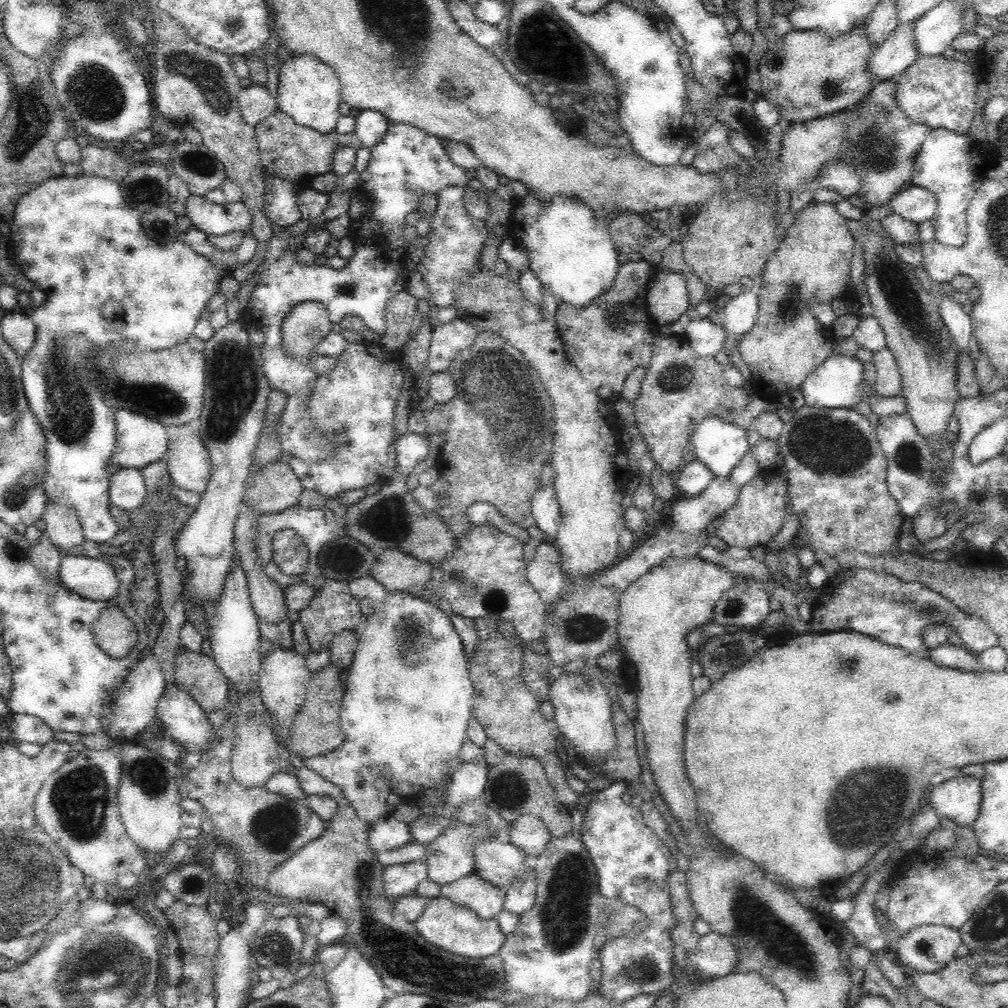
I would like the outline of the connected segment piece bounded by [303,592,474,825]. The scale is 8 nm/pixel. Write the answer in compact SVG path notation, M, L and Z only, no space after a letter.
M389 592L380 604L372 609L372 614L368 614L365 630L357 638L356 650L353 656L350 671L347 676L346 692L343 694L339 723L344 733L344 742L340 748L336 748L327 755L316 756L312 759L304 759L304 766L310 768L314 773L322 776L325 780L336 784L344 793L350 805L356 810L356 815L367 825L376 824L377 821L388 817L397 810L397 801L417 801L419 793L430 788L436 789L441 781L457 767L459 762L458 754L462 749L463 742L467 739L466 728L471 719L473 704L473 684L467 669L467 656L464 653L458 632L454 628L453 622L436 602L422 596L414 596L410 592Z

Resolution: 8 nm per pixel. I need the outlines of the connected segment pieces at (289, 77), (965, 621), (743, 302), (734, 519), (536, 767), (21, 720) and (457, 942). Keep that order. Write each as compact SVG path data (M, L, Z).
M288 56L282 58L279 70L277 105L281 113L286 113L296 124L317 130L322 134L334 131L338 119L341 100L341 84L338 75L328 64L319 62L312 56Z
M874 568L838 570L817 592L811 614L811 619L808 621L810 630L816 633L824 633L824 630L859 632L920 657L929 656L930 648L924 644L923 638L926 628L935 624L947 624L952 629L955 628L963 640L963 646L975 654L999 645L996 634L980 616L960 610L951 600L921 582L913 581L905 584L897 576Z
M754 278L750 288L743 287L736 298L731 298L730 302L719 310L723 318L722 326L727 334L734 334L739 339L754 327L759 311L757 295L760 288L761 278Z
M768 467L748 483L741 486L737 501L734 506L716 517L706 528L709 536L718 536L728 547L736 546L751 549L759 545L765 546L775 534L780 532L784 518L786 518L786 491L789 481L777 468Z
M490 738L484 744L483 756L488 764L488 780L482 795L490 808L498 812L507 824L522 815L533 815L543 821L551 837L560 838L572 833L571 810L557 800L555 790L538 759L505 752Z
M13 714L9 725L12 741L17 744L24 742L42 746L54 736L53 730L37 716Z
M444 895L429 899L423 913L415 920L417 931L429 942L445 951L467 956L470 959L485 959L499 952L505 934L500 930L496 917L484 920L471 908L454 904Z

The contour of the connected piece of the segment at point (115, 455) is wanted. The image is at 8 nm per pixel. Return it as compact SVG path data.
M122 408L115 411L114 423L116 423L116 430L114 430L116 440L110 462L118 467L142 469L148 464L160 461L164 452L168 450L168 431L160 421L132 412L128 408Z

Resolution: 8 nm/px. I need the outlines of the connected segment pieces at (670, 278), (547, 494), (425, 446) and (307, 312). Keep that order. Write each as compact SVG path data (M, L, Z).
M662 269L648 284L646 307L648 316L656 325L676 322L689 308L688 281L686 275Z
M553 484L538 488L532 495L531 513L535 525L545 532L545 543L554 544L562 513Z
M407 431L396 439L396 473L408 476L430 452L430 443L425 435Z
M304 303L292 308L282 324L282 346L290 356L301 356L319 374L335 365L336 357L314 354L314 348L330 334L332 324L327 309L319 303Z

